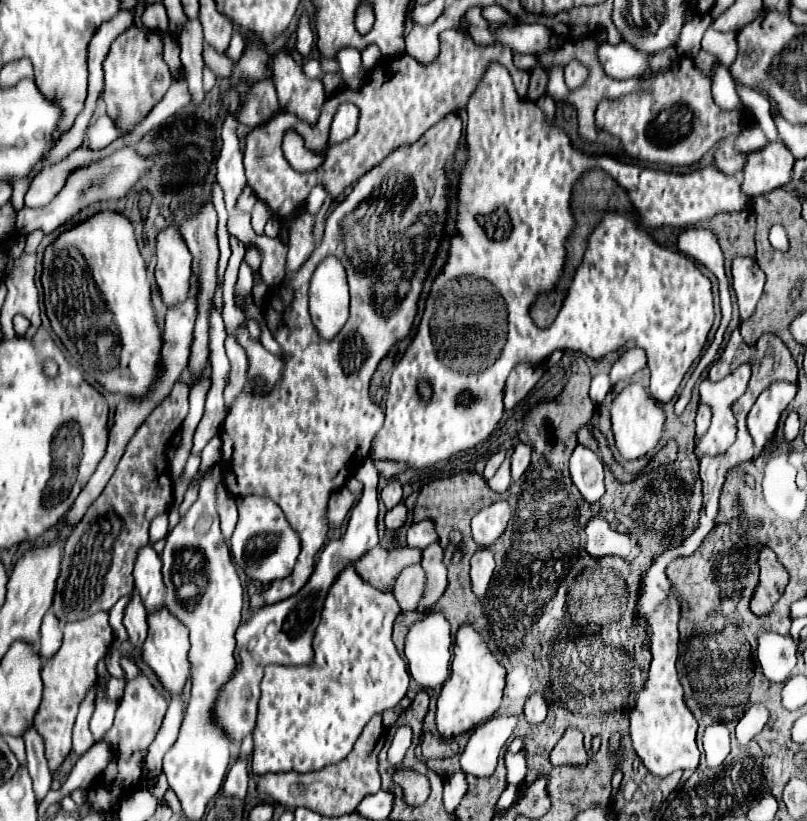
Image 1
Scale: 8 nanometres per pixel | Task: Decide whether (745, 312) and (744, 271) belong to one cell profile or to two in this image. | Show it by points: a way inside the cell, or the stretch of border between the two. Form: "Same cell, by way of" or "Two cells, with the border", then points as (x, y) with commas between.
Same cell, by way of (741, 292)

